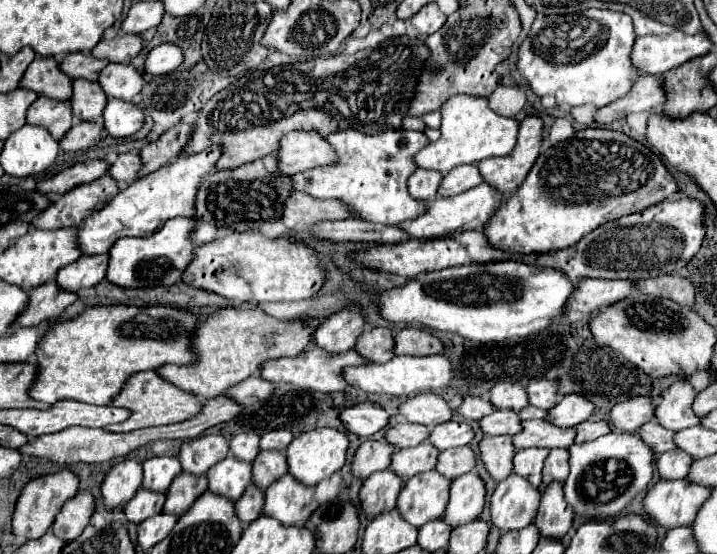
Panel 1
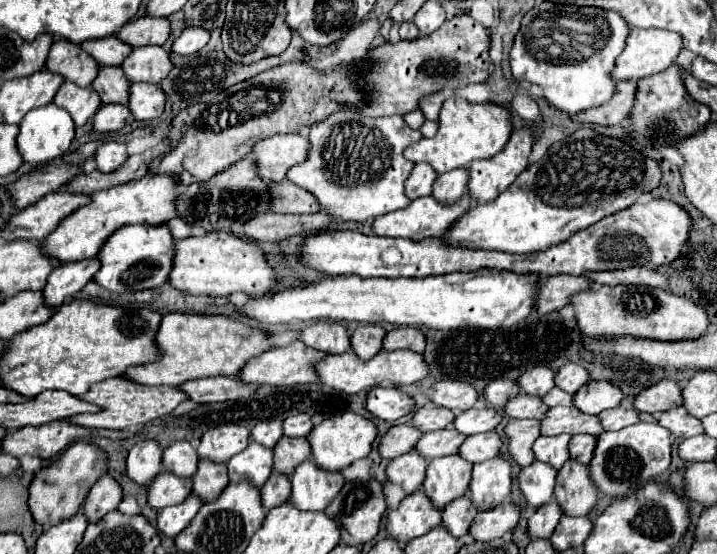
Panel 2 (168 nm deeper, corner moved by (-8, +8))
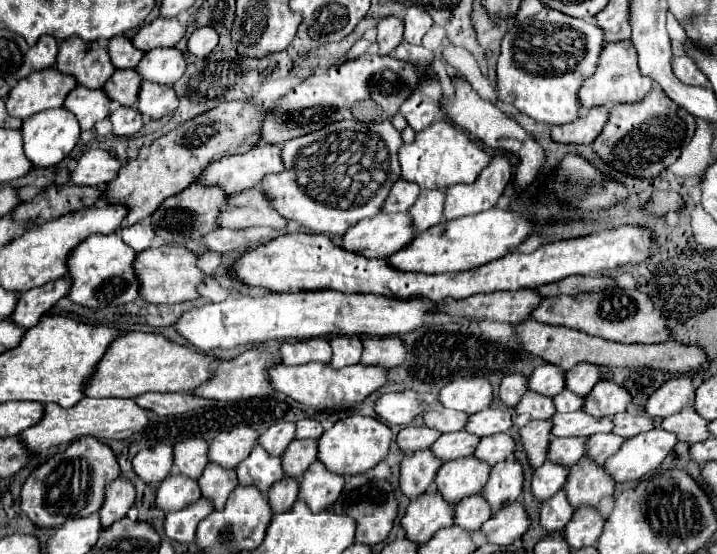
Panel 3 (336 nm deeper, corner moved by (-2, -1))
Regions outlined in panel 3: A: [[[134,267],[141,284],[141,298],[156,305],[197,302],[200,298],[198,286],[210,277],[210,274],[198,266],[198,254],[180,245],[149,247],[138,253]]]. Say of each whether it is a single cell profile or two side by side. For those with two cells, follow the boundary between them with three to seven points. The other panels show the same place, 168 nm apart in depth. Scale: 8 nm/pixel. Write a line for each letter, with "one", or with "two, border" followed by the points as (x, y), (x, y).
A: one

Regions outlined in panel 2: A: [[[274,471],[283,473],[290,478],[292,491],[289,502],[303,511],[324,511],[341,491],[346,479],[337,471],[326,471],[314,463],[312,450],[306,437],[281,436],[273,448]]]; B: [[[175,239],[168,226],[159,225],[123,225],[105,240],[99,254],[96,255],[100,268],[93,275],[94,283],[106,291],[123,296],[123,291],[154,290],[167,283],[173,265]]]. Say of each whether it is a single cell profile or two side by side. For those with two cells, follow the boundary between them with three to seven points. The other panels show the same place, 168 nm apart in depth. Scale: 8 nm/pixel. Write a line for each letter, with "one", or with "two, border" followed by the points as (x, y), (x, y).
A: two, border (311, 458), (303, 460), (293, 470), (290, 477)
B: one

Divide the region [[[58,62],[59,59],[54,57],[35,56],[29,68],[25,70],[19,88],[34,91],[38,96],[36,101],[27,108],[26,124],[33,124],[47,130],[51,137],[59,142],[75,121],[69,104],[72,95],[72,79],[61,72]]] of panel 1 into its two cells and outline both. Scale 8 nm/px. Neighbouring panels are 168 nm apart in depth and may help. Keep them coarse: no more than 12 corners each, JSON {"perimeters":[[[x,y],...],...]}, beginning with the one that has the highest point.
{"perimeters":[[[35,56],[19,88],[68,101],[72,79],[59,59]],[[38,96],[26,124],[58,142],[74,123],[69,100]]]}

